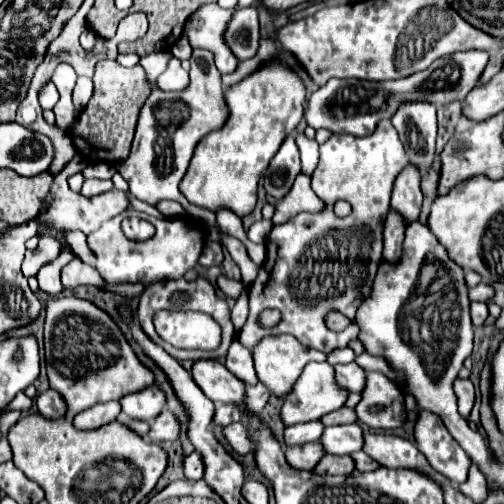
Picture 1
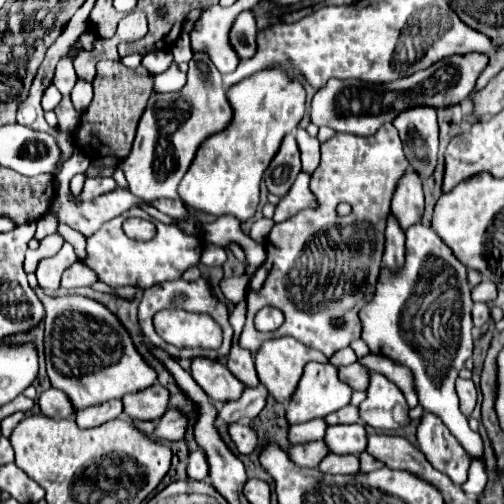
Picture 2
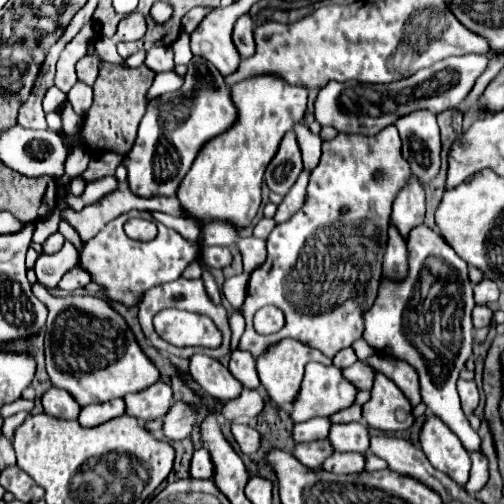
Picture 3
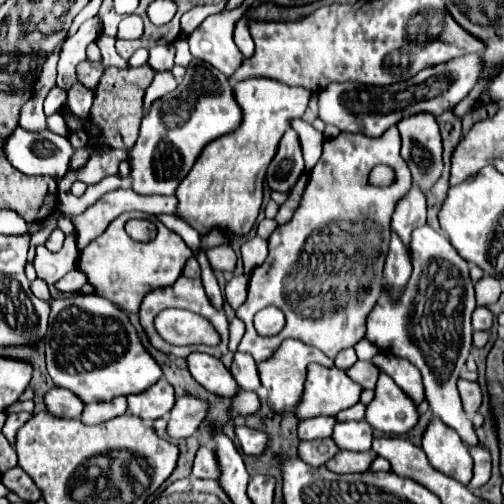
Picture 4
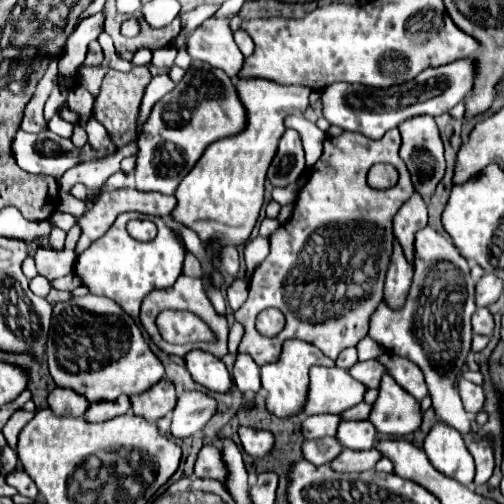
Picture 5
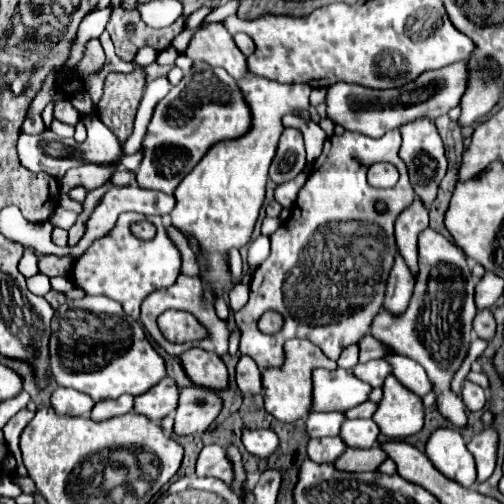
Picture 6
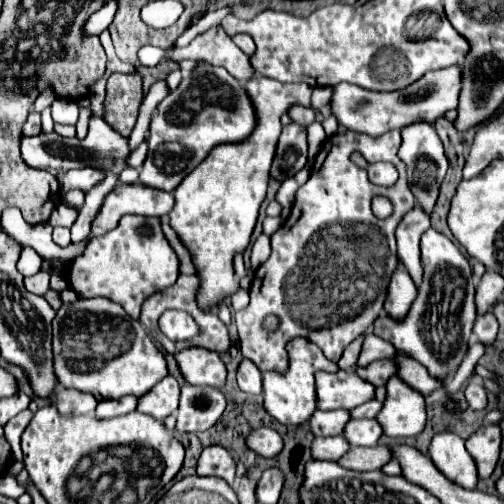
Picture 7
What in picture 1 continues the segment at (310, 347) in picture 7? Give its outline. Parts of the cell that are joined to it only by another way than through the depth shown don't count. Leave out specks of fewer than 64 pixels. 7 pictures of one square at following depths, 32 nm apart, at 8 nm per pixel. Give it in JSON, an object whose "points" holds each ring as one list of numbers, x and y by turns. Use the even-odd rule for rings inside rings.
{"points":[[278,334,278,336,266,336,264,340,260,340,254,350,254,366,256,366,256,374,258,380,262,384,268,386,268,390,276,396,284,396,288,390,292,390,292,384,298,380,300,372,304,370,304,366,312,360,326,360,326,354,314,348,306,348,304,344,300,344,294,336,290,334]]}

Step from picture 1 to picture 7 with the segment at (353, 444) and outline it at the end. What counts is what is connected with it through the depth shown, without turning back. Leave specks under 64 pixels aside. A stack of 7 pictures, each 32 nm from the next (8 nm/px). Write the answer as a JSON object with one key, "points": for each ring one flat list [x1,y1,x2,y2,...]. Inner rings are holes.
{"points":[[350,420,344,426,344,438,350,446,376,446,382,428,376,420]]}

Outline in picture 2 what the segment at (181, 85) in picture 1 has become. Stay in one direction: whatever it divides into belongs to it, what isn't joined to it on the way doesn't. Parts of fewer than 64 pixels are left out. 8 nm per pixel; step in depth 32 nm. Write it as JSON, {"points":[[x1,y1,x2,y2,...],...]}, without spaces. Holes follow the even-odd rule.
{"points":[[172,62,172,66,166,72,154,78,154,90,158,92,176,92,182,90,184,84,186,84,186,72,182,72,176,62]]}

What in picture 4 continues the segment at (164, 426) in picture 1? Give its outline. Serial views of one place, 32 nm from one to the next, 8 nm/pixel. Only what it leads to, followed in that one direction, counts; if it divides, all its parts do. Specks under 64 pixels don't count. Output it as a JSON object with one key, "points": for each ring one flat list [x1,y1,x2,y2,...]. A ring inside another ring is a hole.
{"points":[[178,398,170,410,166,434,174,440,188,438,206,420,208,404,198,398]]}

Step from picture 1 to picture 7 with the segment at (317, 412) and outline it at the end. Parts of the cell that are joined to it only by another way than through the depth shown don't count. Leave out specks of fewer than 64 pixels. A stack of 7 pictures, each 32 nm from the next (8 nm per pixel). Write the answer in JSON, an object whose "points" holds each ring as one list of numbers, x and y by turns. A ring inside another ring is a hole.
{"points":[[354,368,330,372,316,372,316,408,318,410,352,410,372,400,374,388,356,376]]}

